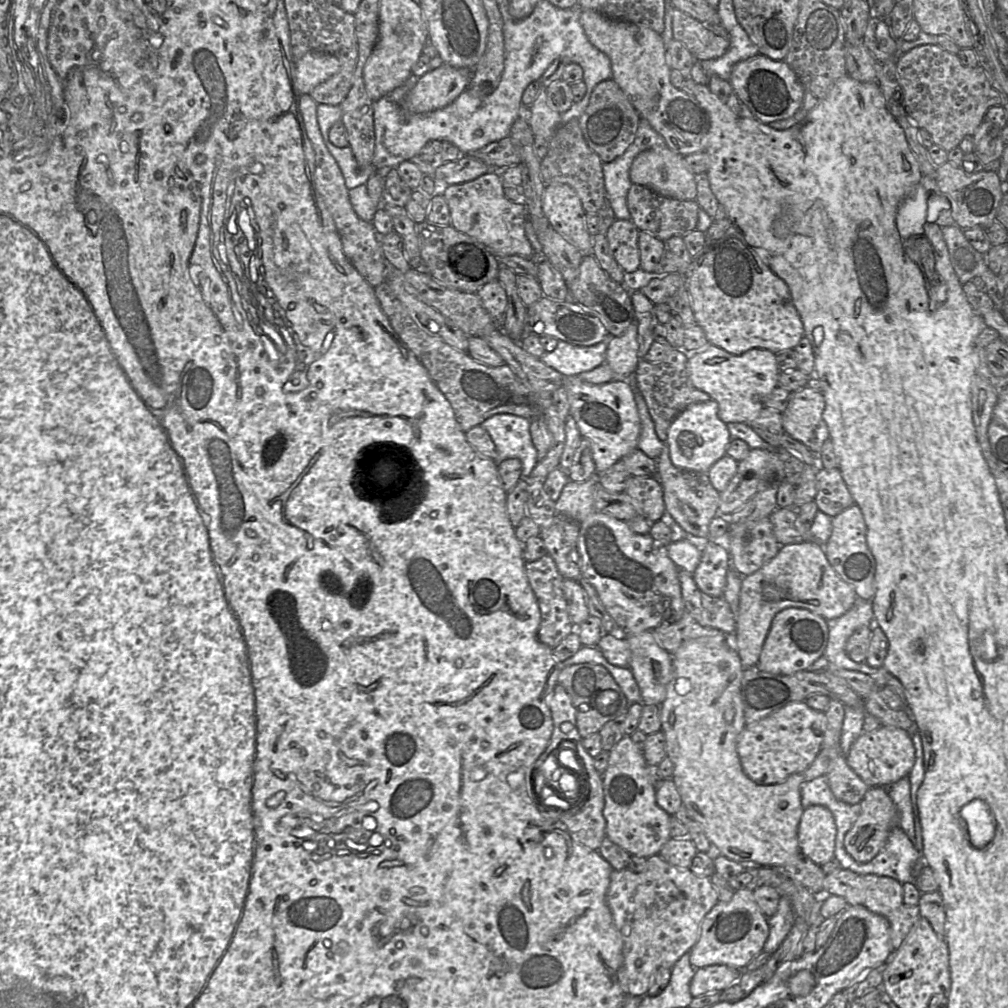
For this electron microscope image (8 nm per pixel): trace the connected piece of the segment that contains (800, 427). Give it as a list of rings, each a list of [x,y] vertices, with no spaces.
[[[807,386],[792,392],[788,406],[782,413],[784,432],[818,454],[830,438],[823,419],[824,409],[822,393]]]

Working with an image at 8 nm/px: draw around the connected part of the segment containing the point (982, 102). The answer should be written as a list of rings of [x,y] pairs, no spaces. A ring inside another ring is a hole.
[[[937,44],[921,45],[897,55],[896,73],[907,117],[918,129],[925,129],[931,135],[933,144],[946,152],[958,147],[965,136],[972,136],[975,133],[990,107],[1002,105],[1000,94],[992,87],[980,65],[964,66],[957,55],[944,50]]]

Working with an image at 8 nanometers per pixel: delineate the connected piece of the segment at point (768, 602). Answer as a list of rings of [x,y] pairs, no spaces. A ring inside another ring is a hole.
[[[803,541],[780,546],[775,557],[741,580],[736,630],[731,638],[743,668],[758,664],[771,622],[781,610],[789,607],[804,608],[830,620],[845,614],[857,600],[854,589],[829,564],[823,544]]]

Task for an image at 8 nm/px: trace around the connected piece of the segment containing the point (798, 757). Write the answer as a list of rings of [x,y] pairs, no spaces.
[[[805,701],[790,702],[768,716],[746,724],[737,740],[737,752],[744,773],[757,784],[771,785],[785,781],[791,774],[805,771],[822,748],[824,731],[824,711],[812,709]]]

